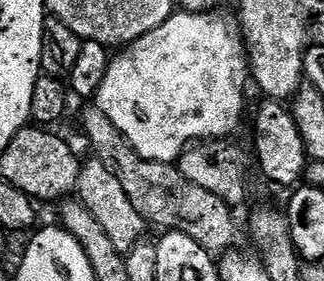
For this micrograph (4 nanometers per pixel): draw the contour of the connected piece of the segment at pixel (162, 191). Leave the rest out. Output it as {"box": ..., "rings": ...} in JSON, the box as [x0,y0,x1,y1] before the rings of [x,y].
{"box":[85,108,237,256],"rings":[[[90,108],[85,114],[85,134],[93,145],[92,153],[104,164],[111,167],[115,176],[119,176],[119,184],[123,184],[123,192],[127,192],[127,200],[135,207],[135,212],[145,218],[150,227],[162,226],[162,231],[178,230],[191,240],[208,250],[214,256],[224,255],[234,249],[237,238],[237,222],[233,219],[234,207],[228,206],[215,192],[207,192],[207,188],[199,188],[199,184],[191,184],[187,176],[176,165],[168,162],[148,162],[143,156],[133,151],[133,146],[103,116],[103,112]]]}

